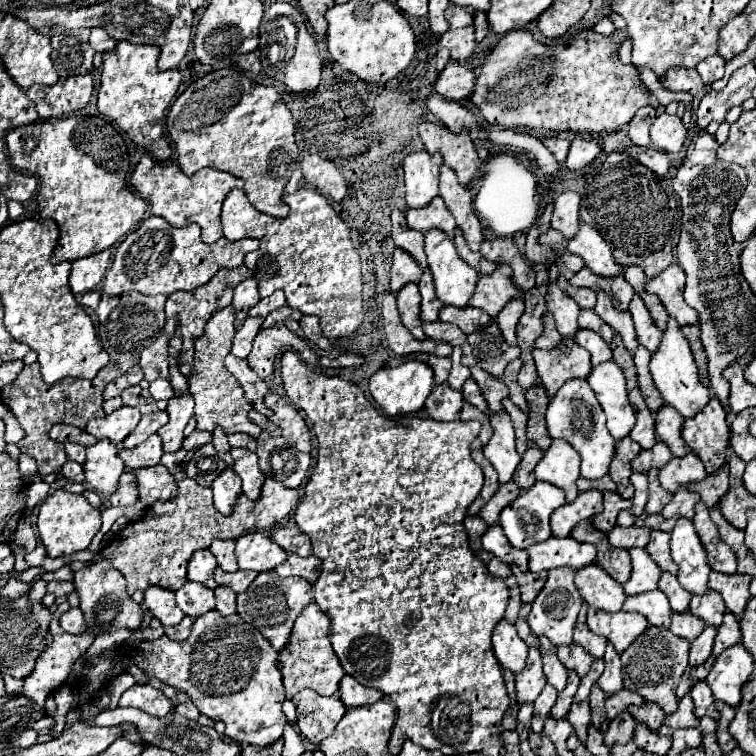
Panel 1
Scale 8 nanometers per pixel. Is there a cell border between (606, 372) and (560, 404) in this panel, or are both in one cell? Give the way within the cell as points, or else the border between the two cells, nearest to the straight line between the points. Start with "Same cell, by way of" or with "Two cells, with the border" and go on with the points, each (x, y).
Two cells, with the border (586, 380), (595, 392), (599, 405), (603, 408), (609, 433), (617, 441)

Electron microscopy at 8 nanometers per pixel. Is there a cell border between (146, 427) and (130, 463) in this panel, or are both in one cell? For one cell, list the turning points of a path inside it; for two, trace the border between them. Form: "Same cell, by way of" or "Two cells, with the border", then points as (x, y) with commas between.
Two cells, with the border (119, 448), (134, 449), (135, 447), (141, 445), (143, 441), (146, 441), (151, 435), (157, 434)

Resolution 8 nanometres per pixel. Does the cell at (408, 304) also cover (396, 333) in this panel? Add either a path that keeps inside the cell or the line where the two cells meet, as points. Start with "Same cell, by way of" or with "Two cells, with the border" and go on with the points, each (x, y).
Two cells, with the border (396, 294), (397, 307), (403, 325), (413, 334), (413, 337), (415, 337), (415, 339), (425, 340), (428, 338)

